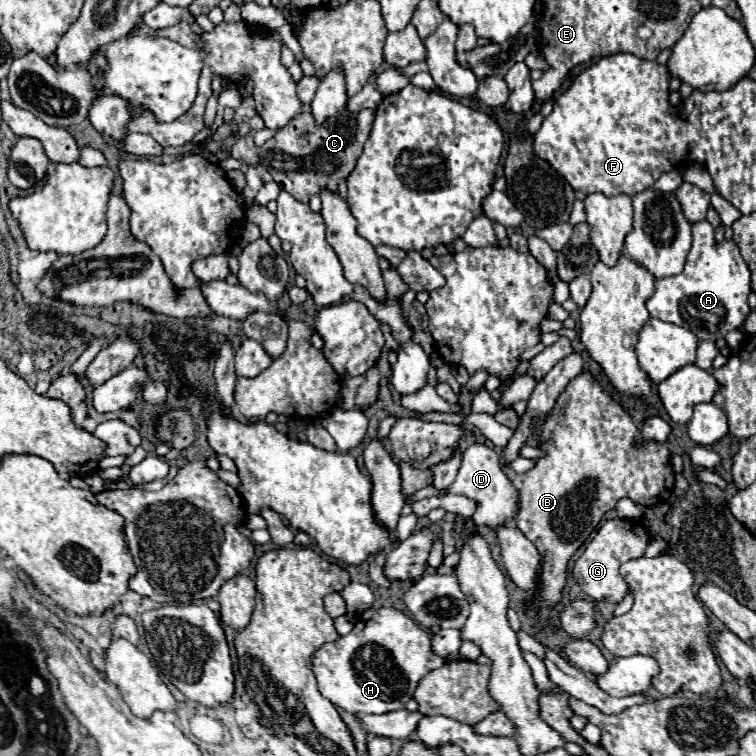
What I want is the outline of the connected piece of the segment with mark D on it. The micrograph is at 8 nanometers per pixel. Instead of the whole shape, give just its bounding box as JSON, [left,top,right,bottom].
[448,444,518,528]

